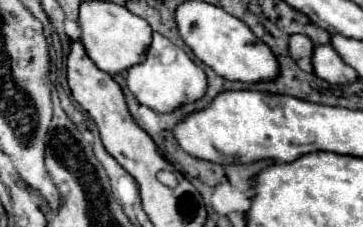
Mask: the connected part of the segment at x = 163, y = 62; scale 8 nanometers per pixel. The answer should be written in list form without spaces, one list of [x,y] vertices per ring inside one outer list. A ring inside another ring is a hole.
[[[153,32],[153,40],[151,46],[147,48],[145,62],[125,70],[125,80],[133,96],[155,112],[171,112],[185,102],[199,100],[207,88],[205,72],[179,46],[175,46],[159,32]]]

